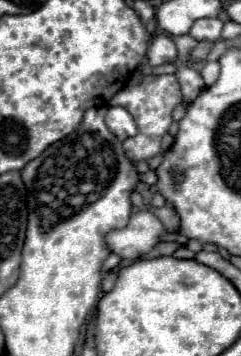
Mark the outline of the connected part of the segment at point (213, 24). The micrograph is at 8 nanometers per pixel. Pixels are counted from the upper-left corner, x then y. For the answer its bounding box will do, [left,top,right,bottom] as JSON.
[189,18,223,40]

